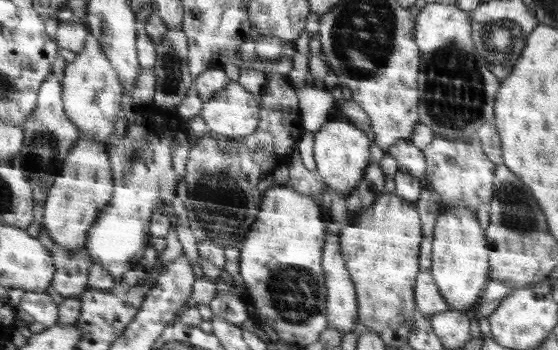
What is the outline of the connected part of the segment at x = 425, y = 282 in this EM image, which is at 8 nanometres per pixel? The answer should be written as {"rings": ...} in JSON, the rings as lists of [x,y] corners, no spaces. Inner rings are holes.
{"rings":[[[430,271],[419,272],[415,282],[415,302],[418,304],[417,314],[427,319],[436,313],[451,310]]]}

